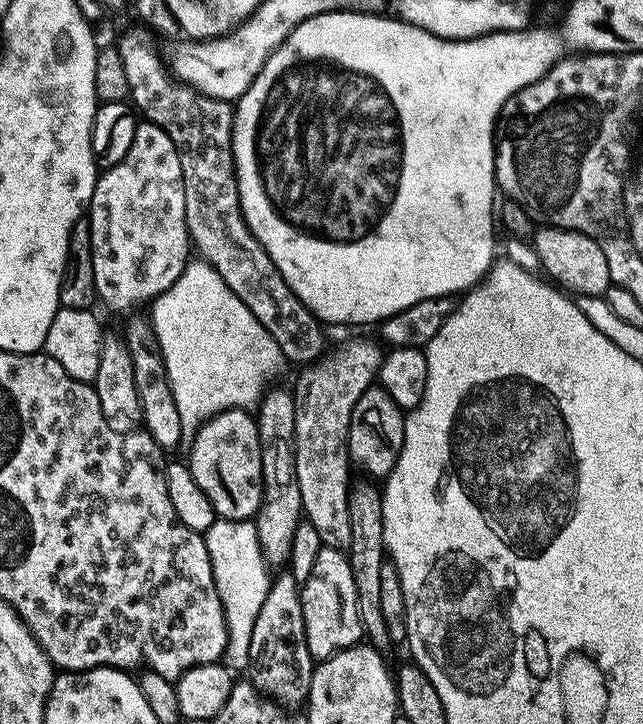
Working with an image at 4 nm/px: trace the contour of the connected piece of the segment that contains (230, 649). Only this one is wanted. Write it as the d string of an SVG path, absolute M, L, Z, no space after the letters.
M217 518L203 533L203 538L210 554L214 586L222 602L228 630L222 663L233 673L243 673L250 662L250 637L254 635L254 622L258 619L258 610L262 610L262 602L266 602L268 588L273 582L270 572L268 576L270 565L264 560L262 546L258 542L258 530L252 520Z

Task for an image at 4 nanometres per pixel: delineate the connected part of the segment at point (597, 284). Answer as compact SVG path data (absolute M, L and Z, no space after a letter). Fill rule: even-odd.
M540 226L535 229L530 243L536 249L541 269L545 273L548 271L547 279L561 289L576 296L603 296L613 287L610 266L606 266L606 254L602 254L602 246L598 246L594 238L574 230Z

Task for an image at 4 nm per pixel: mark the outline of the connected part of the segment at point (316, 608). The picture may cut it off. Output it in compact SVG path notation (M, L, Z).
M320 547L314 570L300 589L302 618L306 622L306 646L313 661L330 658L344 648L361 643L364 627L358 614L358 590L354 590L354 570L350 570L347 551Z

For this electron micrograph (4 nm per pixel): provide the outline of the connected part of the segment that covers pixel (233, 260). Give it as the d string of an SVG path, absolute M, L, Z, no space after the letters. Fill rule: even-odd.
M121 31L118 36L122 66L126 66L126 79L130 82L128 95L135 111L147 123L166 130L178 150L191 247L195 251L197 248L202 259L222 274L222 282L226 282L226 286L246 302L250 314L266 326L287 363L289 360L292 364L308 366L319 361L326 352L321 321L296 297L294 290L286 286L286 278L282 278L278 266L274 266L270 254L266 254L244 221L232 153L233 105L208 96L173 75L156 49L157 41L147 31L139 31Z

